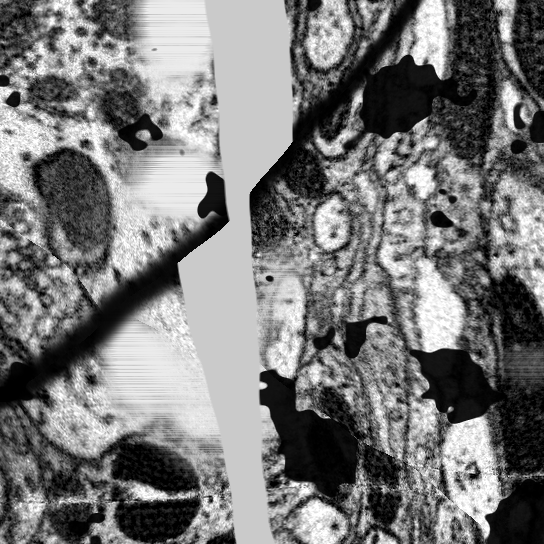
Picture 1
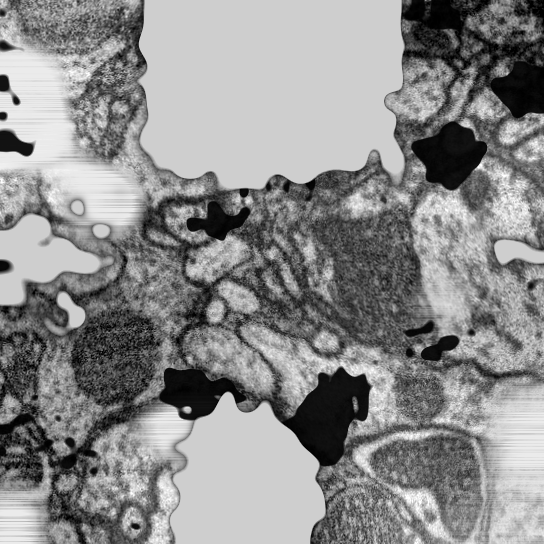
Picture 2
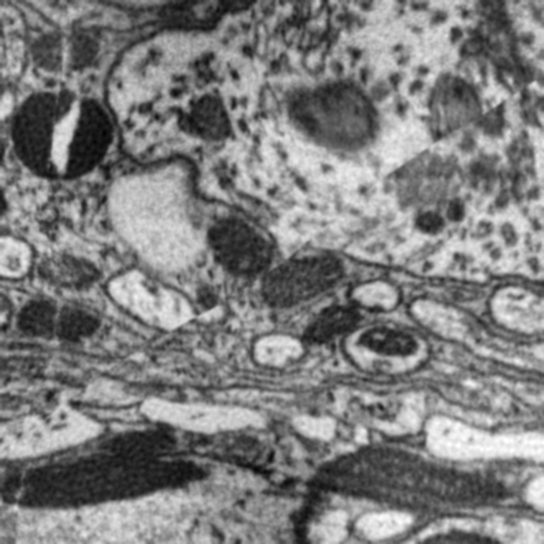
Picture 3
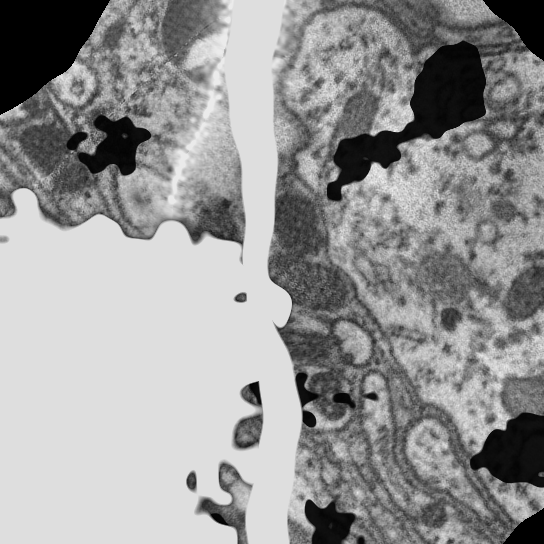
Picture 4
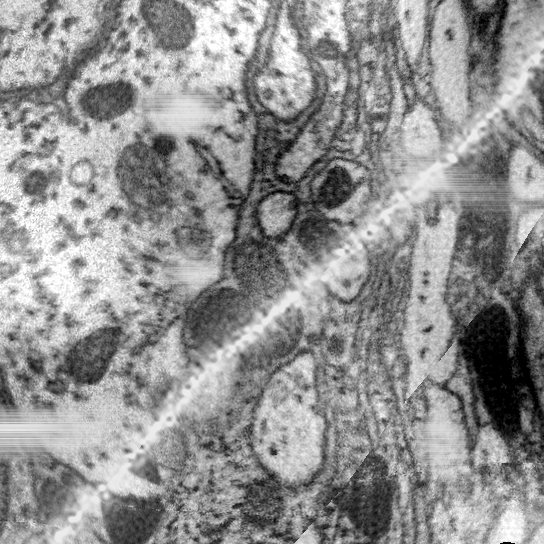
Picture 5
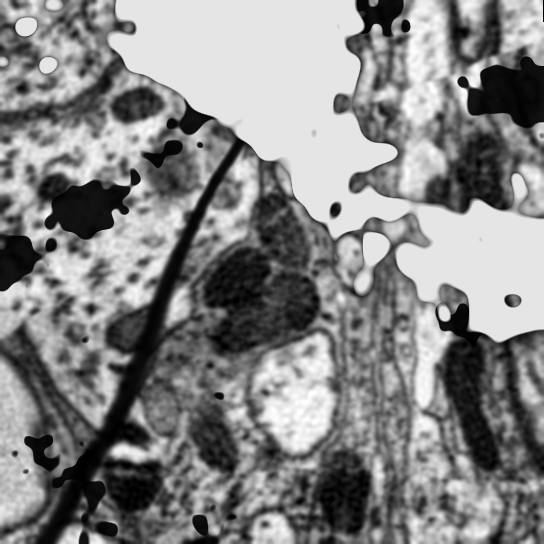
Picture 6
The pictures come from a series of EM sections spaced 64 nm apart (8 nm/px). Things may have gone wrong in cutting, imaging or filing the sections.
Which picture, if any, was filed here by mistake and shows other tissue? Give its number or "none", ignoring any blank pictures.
2

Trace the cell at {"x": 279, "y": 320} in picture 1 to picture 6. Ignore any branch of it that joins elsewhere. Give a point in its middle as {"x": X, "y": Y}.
{"x": 297, "y": 395}

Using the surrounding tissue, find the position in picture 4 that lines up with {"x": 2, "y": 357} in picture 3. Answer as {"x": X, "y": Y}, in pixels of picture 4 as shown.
{"x": 0, "y": 155}

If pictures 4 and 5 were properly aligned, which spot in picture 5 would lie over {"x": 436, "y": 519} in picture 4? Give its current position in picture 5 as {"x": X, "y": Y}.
{"x": 326, "y": 42}

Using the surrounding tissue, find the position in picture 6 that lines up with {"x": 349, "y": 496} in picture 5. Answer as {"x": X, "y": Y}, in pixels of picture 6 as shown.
{"x": 317, "y": 482}

